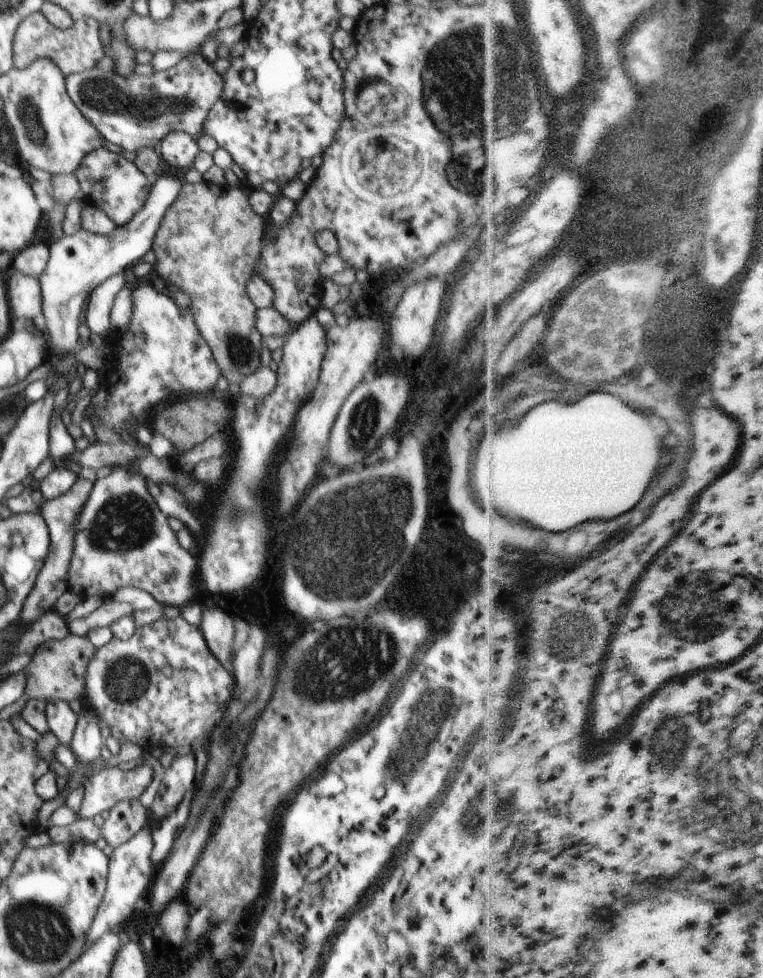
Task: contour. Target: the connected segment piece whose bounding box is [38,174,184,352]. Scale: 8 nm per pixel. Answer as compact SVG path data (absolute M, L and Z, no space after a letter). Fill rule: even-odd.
M155 176L145 204L129 222L116 226L111 234L98 235L81 229L72 235L64 234L48 246L49 260L38 280L41 287L43 324L48 329L48 342L56 352L78 350L78 326L84 319L84 302L87 302L87 298L102 282L133 267L151 250L162 218L178 201L183 186L178 176Z

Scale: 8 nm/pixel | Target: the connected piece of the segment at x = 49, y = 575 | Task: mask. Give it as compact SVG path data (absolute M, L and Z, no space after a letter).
M78 476L74 485L59 498L51 499L48 501L43 500L40 506L40 514L46 522L49 531L49 554L45 559L44 565L36 578L33 590L28 594L24 602L20 620L18 620L19 629L24 625L29 625L34 619L40 615L54 609L55 603L58 598L67 592L68 585L68 572L70 569L71 559L73 556L73 547L76 537L76 522L80 512L83 510L86 500L88 500L93 483Z

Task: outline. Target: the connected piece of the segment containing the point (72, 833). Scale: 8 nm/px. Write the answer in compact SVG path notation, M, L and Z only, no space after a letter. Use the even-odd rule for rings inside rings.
M79 817L69 825L53 826L46 832L52 844L95 843L101 837L100 830L94 825L92 819Z

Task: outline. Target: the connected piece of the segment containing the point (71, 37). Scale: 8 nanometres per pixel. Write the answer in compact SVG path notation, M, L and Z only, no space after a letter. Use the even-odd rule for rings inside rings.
M37 11L24 18L16 28L13 39L13 64L16 69L22 69L36 59L45 57L54 62L66 76L94 69L98 60L104 56L103 50L96 20L74 20L70 28L59 30L51 26L41 12Z

